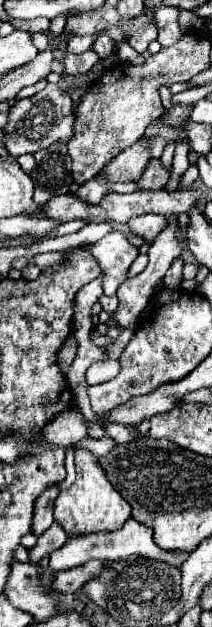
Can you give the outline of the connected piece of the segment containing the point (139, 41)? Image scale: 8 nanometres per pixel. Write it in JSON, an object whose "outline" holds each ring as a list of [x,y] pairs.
{"outline":[[[138,16],[138,18],[130,18],[130,20],[122,20],[120,23],[120,28],[122,30],[130,30],[132,36],[130,36],[130,46],[144,54],[148,50],[148,44],[152,40],[156,40],[158,32],[154,26],[146,26],[142,20],[146,20],[144,16]]]}

